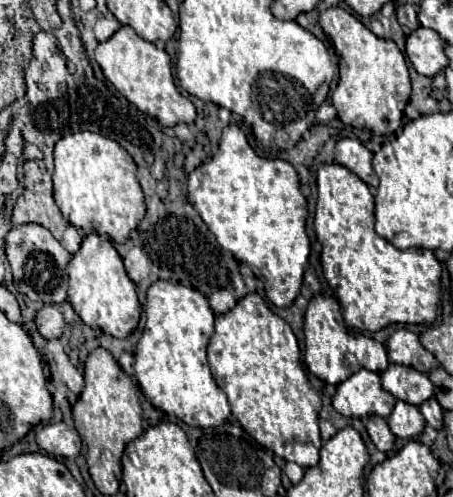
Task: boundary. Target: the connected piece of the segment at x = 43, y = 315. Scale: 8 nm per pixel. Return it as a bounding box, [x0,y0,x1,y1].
[35,305,65,339]

